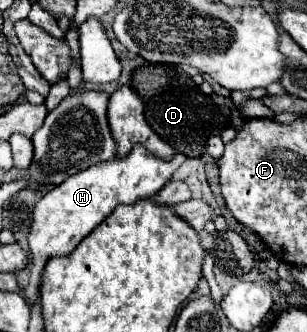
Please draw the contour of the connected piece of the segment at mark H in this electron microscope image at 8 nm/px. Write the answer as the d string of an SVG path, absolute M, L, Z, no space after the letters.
M136 144L128 156L98 162L74 174L72 178L66 178L62 184L52 188L44 198L40 198L34 206L34 222L28 234L32 264L16 272L18 282L22 282L24 298L30 304L36 302L40 274L44 272L44 266L52 256L68 256L108 214L112 214L112 210L118 204L134 204L142 198L156 196L184 160L186 158L182 154L176 154L170 160L162 160L154 156L150 150L146 150L142 144Z

